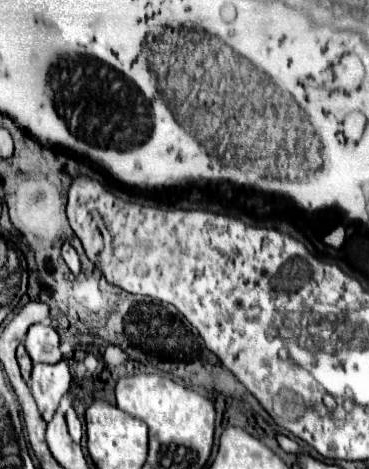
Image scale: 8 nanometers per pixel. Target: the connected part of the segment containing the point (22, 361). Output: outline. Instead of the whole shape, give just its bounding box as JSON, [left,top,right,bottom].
[17,344,31,384]

